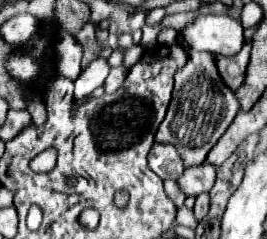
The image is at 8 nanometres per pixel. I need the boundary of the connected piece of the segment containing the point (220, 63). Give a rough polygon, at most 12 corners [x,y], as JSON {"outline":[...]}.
{"outline":[[250,43],[232,57],[214,55],[220,77],[234,91],[244,83]]}

